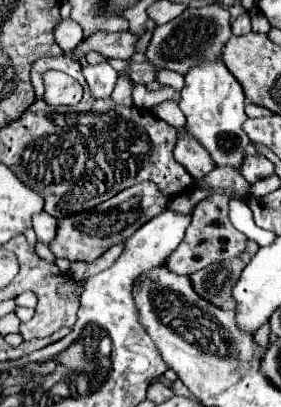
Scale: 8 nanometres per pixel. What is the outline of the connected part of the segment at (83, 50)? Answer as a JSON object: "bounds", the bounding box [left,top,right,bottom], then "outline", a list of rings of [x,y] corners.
{"bounds":[69,32,137,62],"outline":[[[95,32],[87,38],[83,38],[73,52],[69,54],[71,60],[83,62],[89,52],[97,52],[105,58],[131,58],[135,54],[135,42],[137,36],[133,32]]]}

